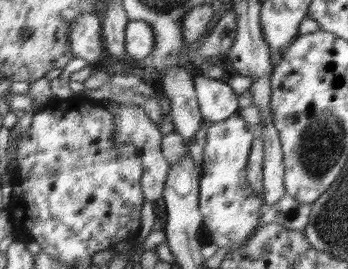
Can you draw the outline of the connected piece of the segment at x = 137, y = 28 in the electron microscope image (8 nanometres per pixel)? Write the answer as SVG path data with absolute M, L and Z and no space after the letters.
M129 21L125 28L126 54L135 62L146 61L154 47L152 26L147 22Z

